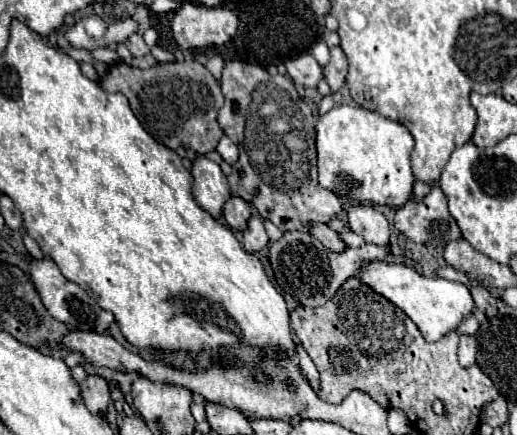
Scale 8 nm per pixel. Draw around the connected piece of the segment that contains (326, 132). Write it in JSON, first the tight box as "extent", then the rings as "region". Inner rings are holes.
{"extent":[315,104,415,208],"region":[[[341,104],[337,108],[331,108],[325,116],[319,118],[315,142],[317,142],[317,158],[319,158],[317,162],[319,184],[323,188],[329,188],[337,196],[345,196],[349,200],[371,202],[377,206],[391,206],[391,208],[399,208],[411,198],[413,182],[415,182],[415,176],[411,172],[411,162],[409,162],[413,150],[413,136],[405,124],[389,120],[361,106]]]}

